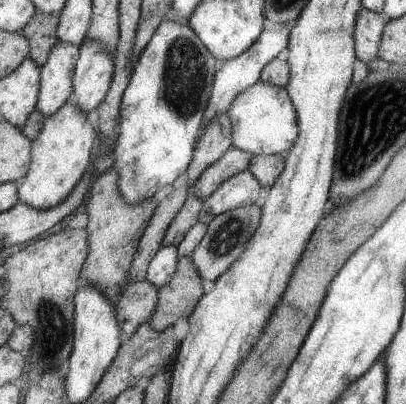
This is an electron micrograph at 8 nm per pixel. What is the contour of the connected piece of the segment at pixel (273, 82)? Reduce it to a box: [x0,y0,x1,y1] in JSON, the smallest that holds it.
[228,58,300,156]

